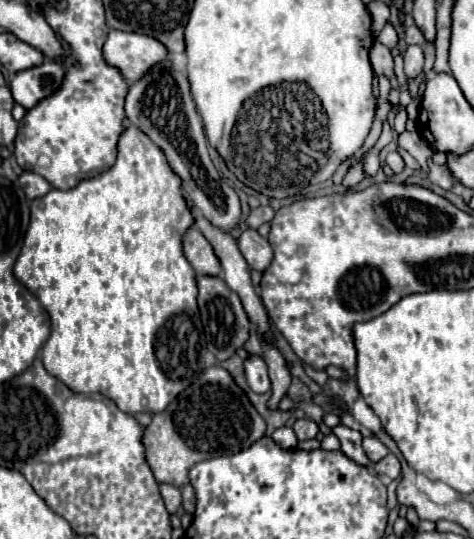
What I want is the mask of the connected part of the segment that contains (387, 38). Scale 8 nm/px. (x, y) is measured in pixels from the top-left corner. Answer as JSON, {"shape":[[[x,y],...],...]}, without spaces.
{"shape":[[[388,22],[388,24],[382,28],[382,32],[378,34],[376,40],[380,40],[380,44],[384,44],[384,46],[388,46],[388,48],[398,46],[398,34],[396,34],[396,28]]]}

